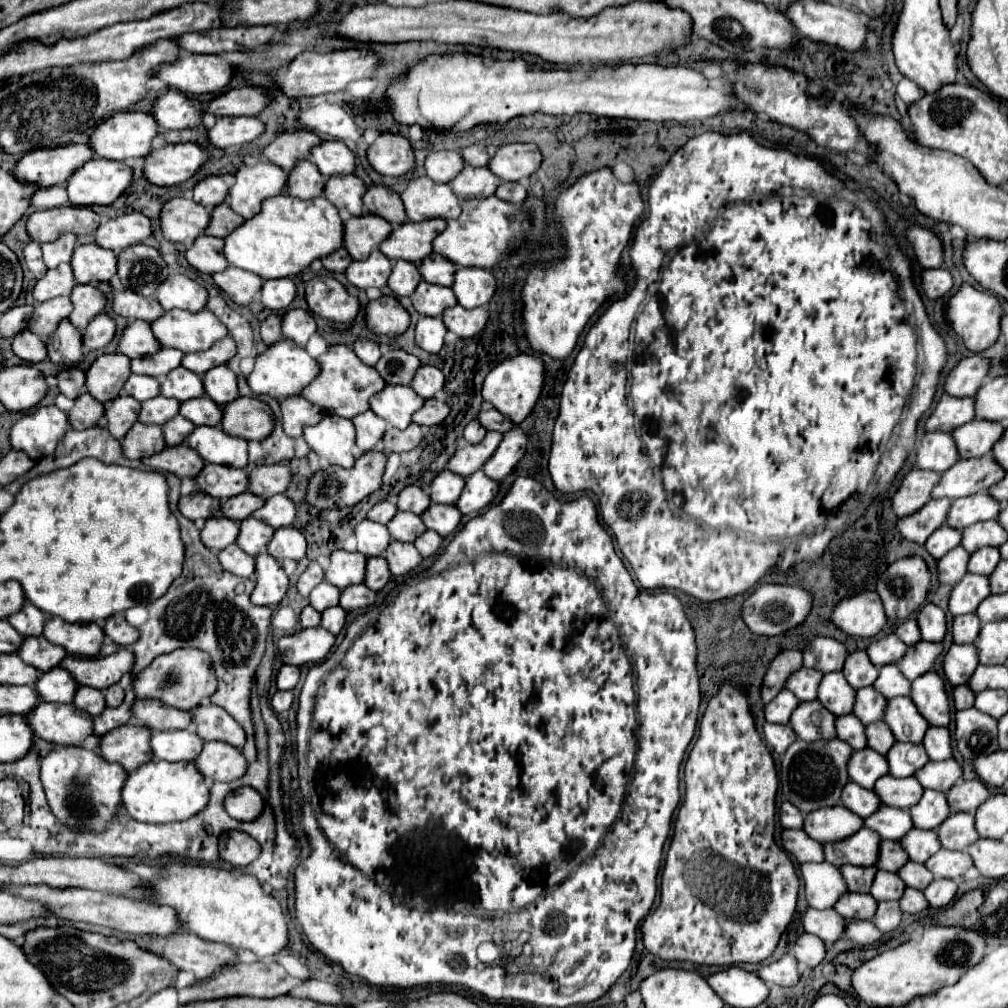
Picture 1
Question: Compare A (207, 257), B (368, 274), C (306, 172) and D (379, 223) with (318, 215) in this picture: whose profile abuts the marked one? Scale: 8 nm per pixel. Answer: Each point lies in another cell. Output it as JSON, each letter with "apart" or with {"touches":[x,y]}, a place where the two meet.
{"A":{"touches":[223,254]},"B":"apart","C":{"touches":[301,198]},"D":{"touches":[342,232]}}

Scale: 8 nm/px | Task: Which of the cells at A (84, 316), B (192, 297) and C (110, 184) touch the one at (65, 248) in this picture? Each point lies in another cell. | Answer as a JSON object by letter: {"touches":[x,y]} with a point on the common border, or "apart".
{"A":"apart","B":"apart","C":"apart"}

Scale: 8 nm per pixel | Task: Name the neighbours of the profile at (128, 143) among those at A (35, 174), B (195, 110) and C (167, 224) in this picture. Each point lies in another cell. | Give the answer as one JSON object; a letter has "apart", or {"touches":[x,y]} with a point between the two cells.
{"A":{"touches":[89,148]},"B":{"touches":[154,120]},"C":"apart"}

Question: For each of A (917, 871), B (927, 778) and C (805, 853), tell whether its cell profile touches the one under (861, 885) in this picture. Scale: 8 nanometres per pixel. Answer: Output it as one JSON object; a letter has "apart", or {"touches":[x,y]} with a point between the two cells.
{"A":"apart","B":"apart","C":"apart"}

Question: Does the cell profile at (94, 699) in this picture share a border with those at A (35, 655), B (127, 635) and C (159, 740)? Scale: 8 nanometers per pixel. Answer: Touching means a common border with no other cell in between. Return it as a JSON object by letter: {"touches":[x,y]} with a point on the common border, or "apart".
{"A":"apart","B":"apart","C":"apart"}

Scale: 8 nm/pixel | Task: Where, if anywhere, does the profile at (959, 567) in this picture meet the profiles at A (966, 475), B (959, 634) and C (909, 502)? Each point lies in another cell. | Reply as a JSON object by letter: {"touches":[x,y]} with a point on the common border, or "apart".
{"A":"apart","B":"apart","C":"apart"}

